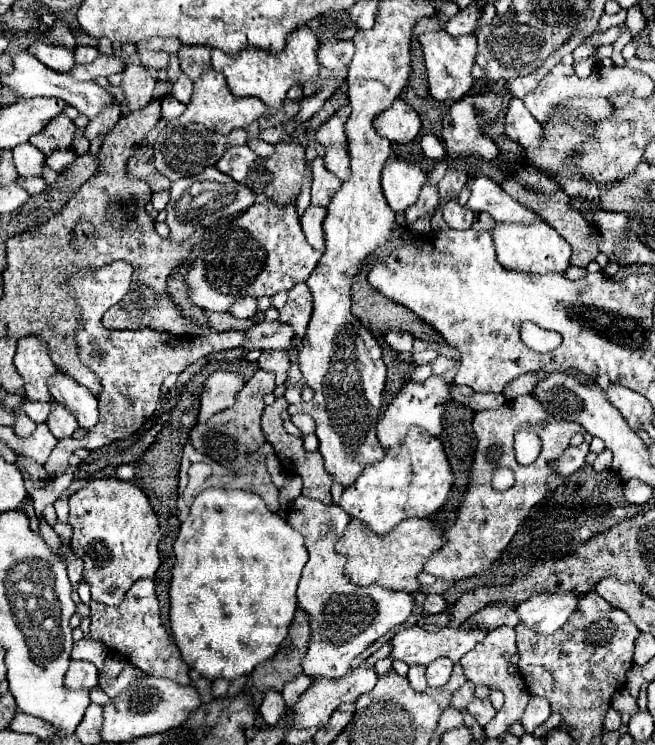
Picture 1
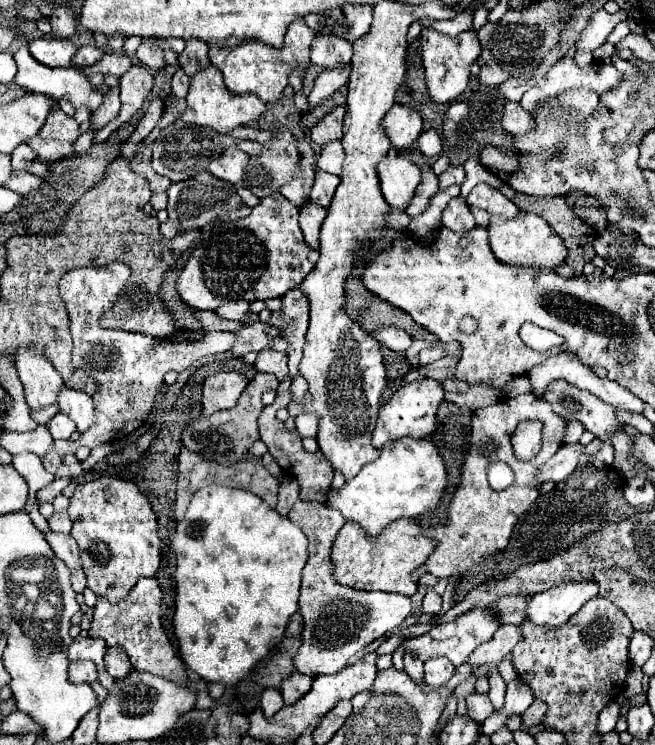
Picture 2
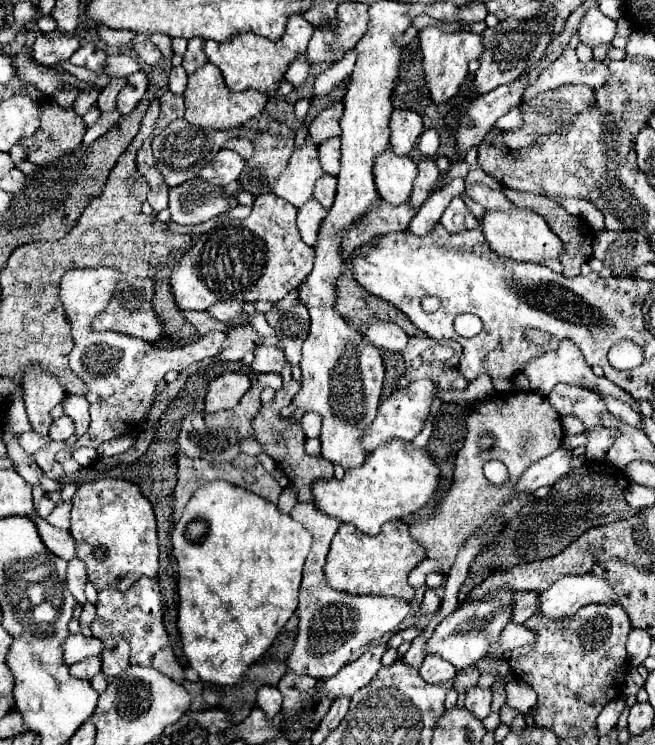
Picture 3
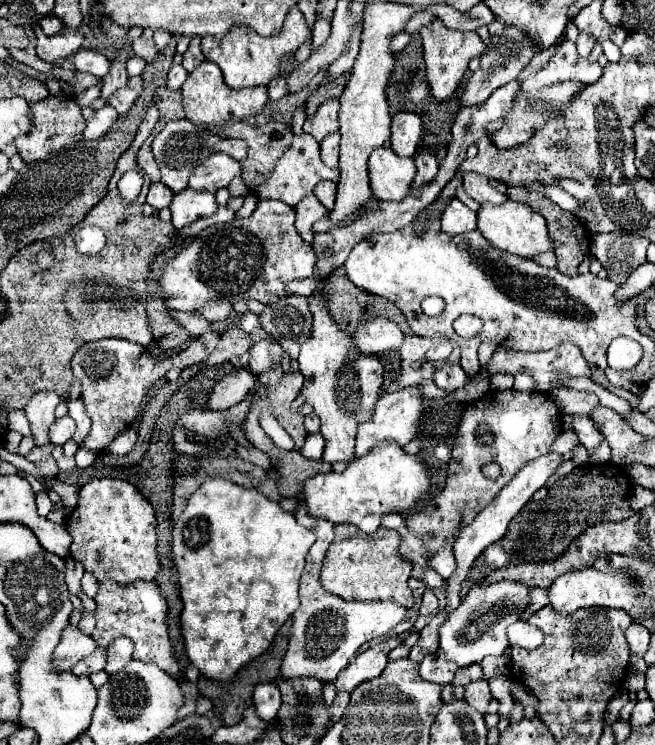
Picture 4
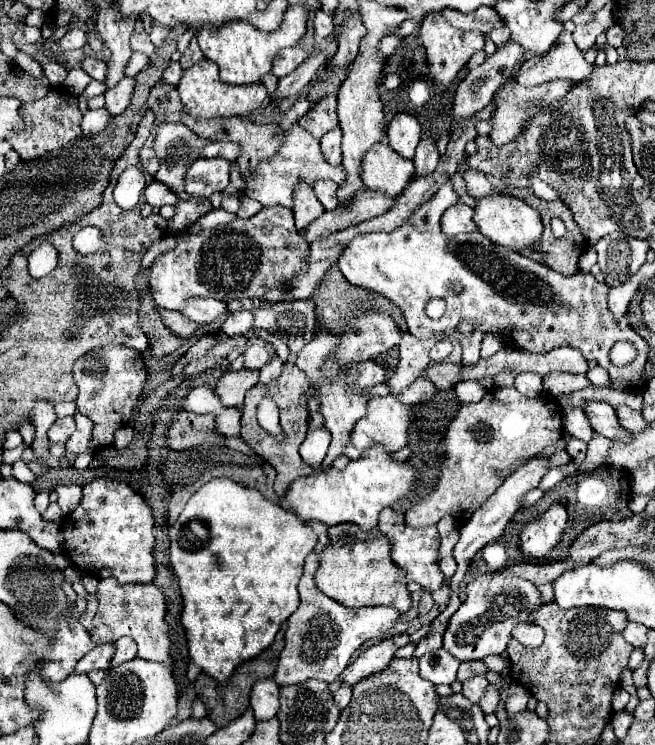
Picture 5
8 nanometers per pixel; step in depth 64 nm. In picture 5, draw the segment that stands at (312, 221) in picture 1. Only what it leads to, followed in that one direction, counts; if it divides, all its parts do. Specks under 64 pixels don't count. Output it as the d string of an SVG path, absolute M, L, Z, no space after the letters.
M300 180L294 188L292 210L294 210L294 216L296 216L296 228L298 230L306 228L312 220L316 220L324 212L324 206L316 200L312 186L306 180Z

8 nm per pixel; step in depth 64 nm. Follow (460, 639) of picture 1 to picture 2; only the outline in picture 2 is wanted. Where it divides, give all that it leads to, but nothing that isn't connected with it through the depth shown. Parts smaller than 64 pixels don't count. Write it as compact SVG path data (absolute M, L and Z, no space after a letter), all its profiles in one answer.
M474 608L474 610L468 610L464 612L462 616L454 618L452 622L446 622L446 624L436 624L430 632L426 632L424 636L418 636L418 638L410 638L406 642L402 642L402 648L406 652L414 652L416 656L420 656L420 660L428 660L428 658L438 658L438 656L444 656L448 658L454 666L462 666L468 662L468 658L474 654L474 650L488 642L494 632L500 628L500 618L494 610L490 608Z

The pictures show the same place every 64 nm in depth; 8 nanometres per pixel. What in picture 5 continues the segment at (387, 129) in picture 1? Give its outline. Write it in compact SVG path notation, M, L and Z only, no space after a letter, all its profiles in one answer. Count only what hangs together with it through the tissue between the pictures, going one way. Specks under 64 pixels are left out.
M396 114L388 124L388 144L404 158L414 158L422 128L412 114Z

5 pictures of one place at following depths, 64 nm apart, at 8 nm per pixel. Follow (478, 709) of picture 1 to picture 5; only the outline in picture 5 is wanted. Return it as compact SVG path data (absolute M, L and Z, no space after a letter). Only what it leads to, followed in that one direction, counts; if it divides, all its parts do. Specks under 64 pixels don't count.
M472 676L472 678L468 678L468 680L462 682L462 694L464 694L470 702L478 704L478 700L484 696L486 686L488 686L486 676Z

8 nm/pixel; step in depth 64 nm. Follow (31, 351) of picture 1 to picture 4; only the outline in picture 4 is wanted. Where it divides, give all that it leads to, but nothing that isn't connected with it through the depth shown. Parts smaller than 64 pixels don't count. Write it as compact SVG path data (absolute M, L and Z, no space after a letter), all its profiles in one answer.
M38 392L38 396L34 396L24 408L32 428L32 436L36 440L36 448L46 446L50 442L48 428L54 422L54 408L58 406L58 402L60 398L54 392Z

